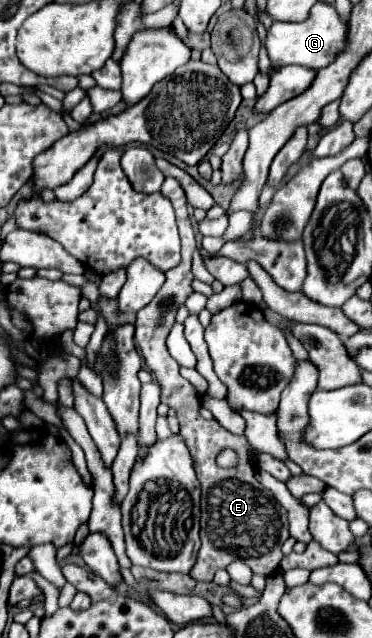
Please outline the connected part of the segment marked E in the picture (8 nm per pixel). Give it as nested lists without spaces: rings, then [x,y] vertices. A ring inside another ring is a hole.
[[[166,178],[162,184],[164,196],[172,202],[176,210],[176,220],[180,228],[180,240],[182,240],[182,260],[178,266],[166,270],[166,282],[158,290],[158,294],[152,298],[152,302],[142,308],[136,314],[136,334],[134,342],[140,348],[140,354],[144,358],[146,368],[154,374],[156,382],[162,388],[160,400],[168,404],[172,410],[176,410],[176,418],[180,422],[180,436],[184,438],[190,456],[194,460],[196,476],[202,484],[202,520],[200,520],[200,538],[202,548],[198,550],[196,564],[192,566],[190,576],[196,582],[212,582],[214,572],[220,568],[228,568],[230,562],[244,562],[250,566],[254,574],[270,576],[280,568],[282,560],[282,544],[290,536],[288,534],[288,512],[278,504],[278,500],[268,492],[256,478],[254,478],[254,462],[248,458],[248,440],[244,436],[230,434],[226,428],[222,428],[216,420],[204,420],[198,414],[198,408],[202,404],[200,396],[196,394],[194,386],[182,378],[180,368],[176,360],[166,350],[166,338],[176,322],[176,312],[180,306],[184,306],[186,298],[194,292],[192,290],[192,254],[196,250],[194,230],[188,218],[188,204],[184,190],[176,180]],[[224,448],[234,448],[240,456],[240,464],[236,468],[224,470],[216,464],[216,454]]]

